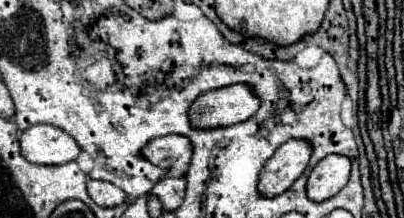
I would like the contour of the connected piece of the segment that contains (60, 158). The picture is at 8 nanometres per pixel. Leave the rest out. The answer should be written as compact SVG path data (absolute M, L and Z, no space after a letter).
M35 124L21 136L21 154L35 164L65 164L81 154L79 144L61 128L51 124Z

